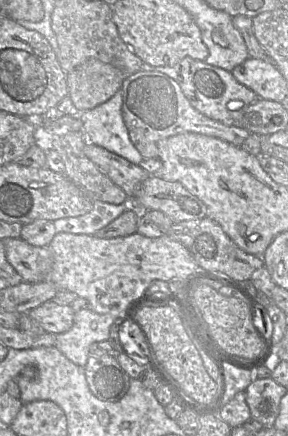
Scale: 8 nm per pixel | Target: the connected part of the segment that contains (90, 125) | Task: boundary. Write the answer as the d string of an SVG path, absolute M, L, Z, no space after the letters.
M122 90L105 103L77 115L83 123L86 143L105 148L139 165L144 159L132 144L122 116Z

